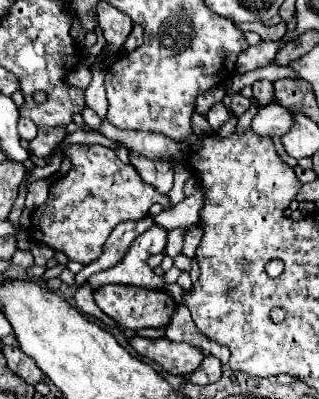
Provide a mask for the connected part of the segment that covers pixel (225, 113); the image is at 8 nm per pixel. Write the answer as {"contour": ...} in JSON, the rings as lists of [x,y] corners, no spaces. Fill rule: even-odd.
{"contour":[[[219,102],[219,104],[215,104],[211,110],[209,110],[209,114],[207,114],[207,122],[211,124],[211,128],[213,130],[219,130],[221,128],[221,124],[225,124],[227,120],[229,120],[229,110],[225,108],[225,104],[223,102]]]}

